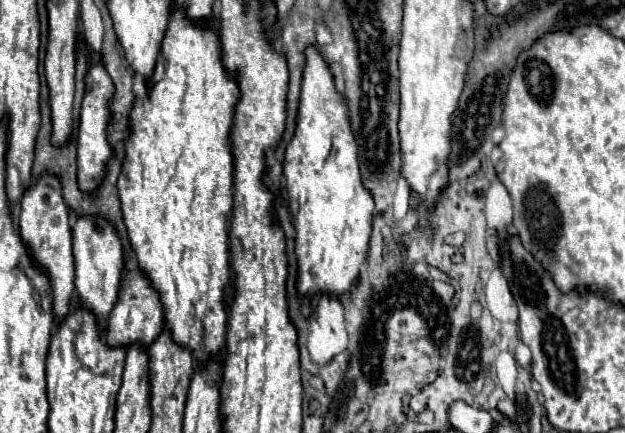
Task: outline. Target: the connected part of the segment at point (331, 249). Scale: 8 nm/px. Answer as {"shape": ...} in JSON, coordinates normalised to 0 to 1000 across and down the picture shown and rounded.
{"shape":[[[491,104],[485,127],[488,155],[475,284],[453,372],[462,483],[475,529],[475,667],[488,686],[507,672],[533,672],[546,686],[565,663],[584,603],[600,464],[578,418],[571,326],[558,293],[558,238],[539,206],[514,118],[504,104]]]}

